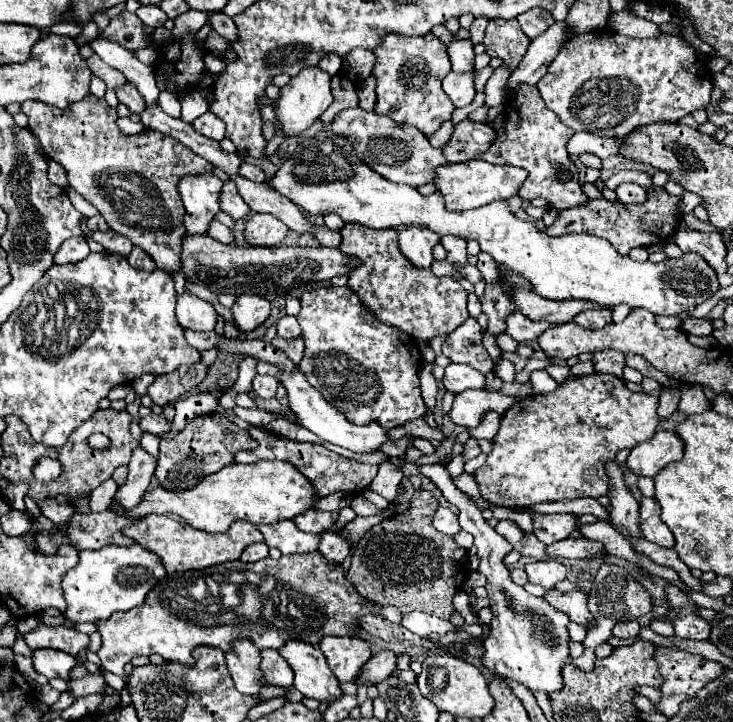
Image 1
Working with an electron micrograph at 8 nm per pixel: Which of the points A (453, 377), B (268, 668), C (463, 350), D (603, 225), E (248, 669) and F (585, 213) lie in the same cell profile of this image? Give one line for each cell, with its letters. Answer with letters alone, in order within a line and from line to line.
A
B
C
D F
E

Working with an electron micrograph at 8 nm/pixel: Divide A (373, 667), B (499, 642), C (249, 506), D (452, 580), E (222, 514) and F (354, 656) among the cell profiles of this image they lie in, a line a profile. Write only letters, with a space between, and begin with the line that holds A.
A
B
C E
D
F

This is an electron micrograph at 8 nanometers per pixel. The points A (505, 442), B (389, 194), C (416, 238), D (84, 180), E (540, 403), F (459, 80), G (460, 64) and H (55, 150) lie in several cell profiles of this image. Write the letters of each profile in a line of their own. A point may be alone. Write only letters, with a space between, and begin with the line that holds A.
A E
B
C
D H
F
G

